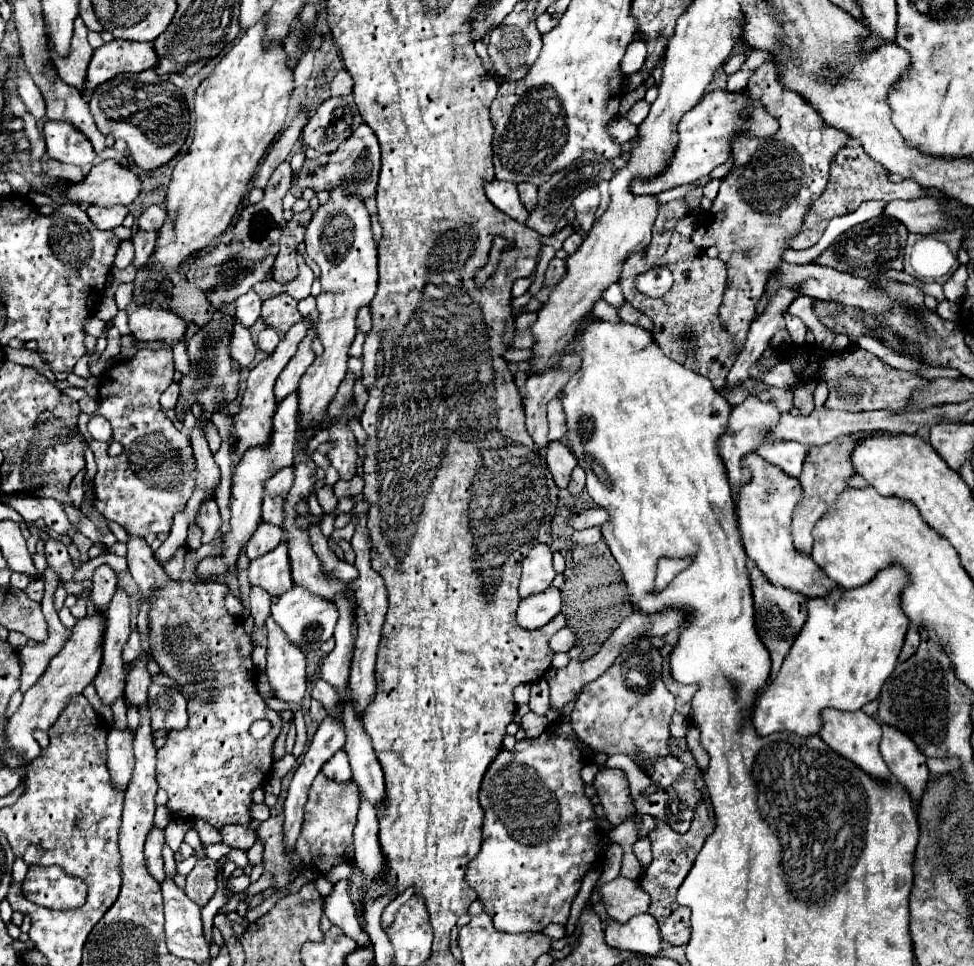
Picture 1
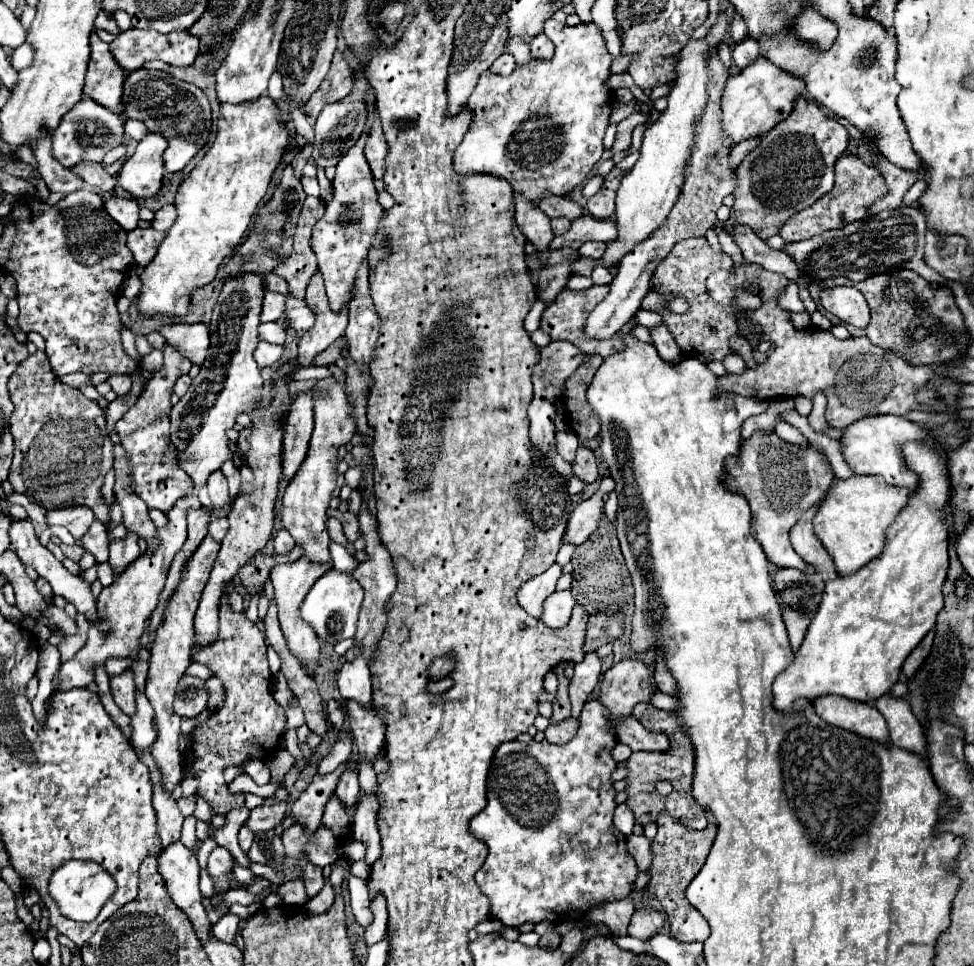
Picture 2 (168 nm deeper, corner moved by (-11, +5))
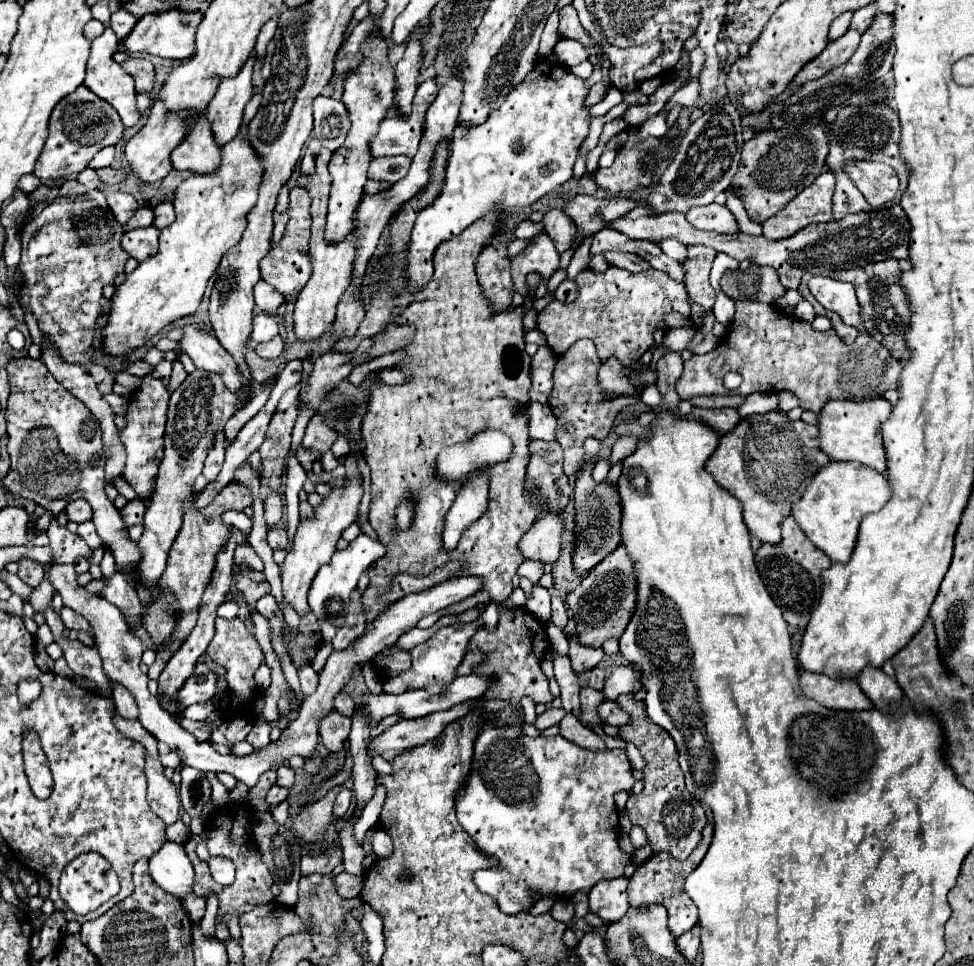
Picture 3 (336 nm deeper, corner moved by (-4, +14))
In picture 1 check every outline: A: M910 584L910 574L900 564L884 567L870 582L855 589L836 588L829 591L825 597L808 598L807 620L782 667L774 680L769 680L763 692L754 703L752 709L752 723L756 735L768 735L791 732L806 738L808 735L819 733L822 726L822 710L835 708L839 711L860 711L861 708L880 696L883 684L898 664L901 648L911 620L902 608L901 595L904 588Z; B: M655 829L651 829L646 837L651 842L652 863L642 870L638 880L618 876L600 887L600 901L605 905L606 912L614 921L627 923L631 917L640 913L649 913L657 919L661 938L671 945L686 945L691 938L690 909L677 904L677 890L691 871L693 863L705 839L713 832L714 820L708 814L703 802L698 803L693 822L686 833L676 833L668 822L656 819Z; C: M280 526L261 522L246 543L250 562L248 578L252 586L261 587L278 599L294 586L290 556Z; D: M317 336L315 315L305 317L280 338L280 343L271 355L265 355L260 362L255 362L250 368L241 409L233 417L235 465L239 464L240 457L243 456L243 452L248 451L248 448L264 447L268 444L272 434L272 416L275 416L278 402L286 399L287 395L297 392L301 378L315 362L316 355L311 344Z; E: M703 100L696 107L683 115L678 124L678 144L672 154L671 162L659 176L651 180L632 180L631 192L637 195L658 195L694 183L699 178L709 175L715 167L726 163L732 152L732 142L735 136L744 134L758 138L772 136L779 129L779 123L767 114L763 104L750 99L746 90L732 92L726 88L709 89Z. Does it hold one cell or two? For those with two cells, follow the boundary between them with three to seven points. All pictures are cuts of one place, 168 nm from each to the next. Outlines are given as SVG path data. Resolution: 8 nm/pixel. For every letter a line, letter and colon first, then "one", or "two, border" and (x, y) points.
A: one
B: two, border (638, 879), (638, 884), (650, 897), (646, 911)
C: two, border (284, 541), (267, 552), (251, 560)
D: two, border (315, 326), (311, 324), (307, 328), (295, 352), (276, 378), (273, 394), (277, 402)
E: one

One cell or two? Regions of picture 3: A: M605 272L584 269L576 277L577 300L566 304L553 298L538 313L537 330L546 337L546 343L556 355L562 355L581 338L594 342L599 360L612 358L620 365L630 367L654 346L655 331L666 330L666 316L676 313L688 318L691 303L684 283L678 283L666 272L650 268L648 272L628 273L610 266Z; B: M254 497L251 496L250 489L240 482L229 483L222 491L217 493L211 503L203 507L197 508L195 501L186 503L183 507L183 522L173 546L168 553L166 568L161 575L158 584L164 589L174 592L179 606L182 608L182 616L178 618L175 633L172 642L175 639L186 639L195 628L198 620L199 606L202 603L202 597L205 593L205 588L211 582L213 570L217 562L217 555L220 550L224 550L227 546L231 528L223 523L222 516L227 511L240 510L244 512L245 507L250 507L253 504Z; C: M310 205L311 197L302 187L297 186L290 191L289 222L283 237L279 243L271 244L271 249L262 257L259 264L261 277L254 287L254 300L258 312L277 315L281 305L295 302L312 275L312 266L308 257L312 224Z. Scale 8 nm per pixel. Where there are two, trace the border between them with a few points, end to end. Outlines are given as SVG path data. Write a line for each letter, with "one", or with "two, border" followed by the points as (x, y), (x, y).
A: one
B: one
C: two, border (260, 280), (271, 284), (287, 303)

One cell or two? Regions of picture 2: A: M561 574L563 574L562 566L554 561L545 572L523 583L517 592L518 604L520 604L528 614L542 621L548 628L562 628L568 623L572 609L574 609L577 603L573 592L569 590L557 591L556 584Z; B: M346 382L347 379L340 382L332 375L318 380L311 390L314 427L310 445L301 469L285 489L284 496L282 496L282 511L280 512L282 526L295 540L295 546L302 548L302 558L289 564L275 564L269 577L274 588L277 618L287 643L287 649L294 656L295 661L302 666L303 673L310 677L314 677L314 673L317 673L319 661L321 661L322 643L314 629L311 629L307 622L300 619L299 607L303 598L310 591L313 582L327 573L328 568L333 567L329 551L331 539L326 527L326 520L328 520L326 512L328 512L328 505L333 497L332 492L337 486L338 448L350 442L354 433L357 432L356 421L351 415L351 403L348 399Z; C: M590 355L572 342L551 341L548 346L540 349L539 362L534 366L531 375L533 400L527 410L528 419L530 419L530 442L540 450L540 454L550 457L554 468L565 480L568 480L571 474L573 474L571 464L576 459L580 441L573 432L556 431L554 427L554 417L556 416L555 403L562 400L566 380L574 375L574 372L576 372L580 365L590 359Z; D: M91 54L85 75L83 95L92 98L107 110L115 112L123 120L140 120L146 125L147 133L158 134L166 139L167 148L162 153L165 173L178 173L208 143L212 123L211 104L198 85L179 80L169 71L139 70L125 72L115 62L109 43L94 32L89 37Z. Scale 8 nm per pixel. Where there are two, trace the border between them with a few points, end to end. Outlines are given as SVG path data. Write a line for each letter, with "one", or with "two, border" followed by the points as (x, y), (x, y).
A: two, border (556, 591), (554, 590), (542, 602), (539, 619)
B: two, border (302, 557), (316, 564), (327, 565), (330, 563)
C: two, border (556, 431), (554, 434), (556, 451), (570, 464)
D: two, border (127, 73), (122, 83), (120, 97), (122, 109), (119, 114)

